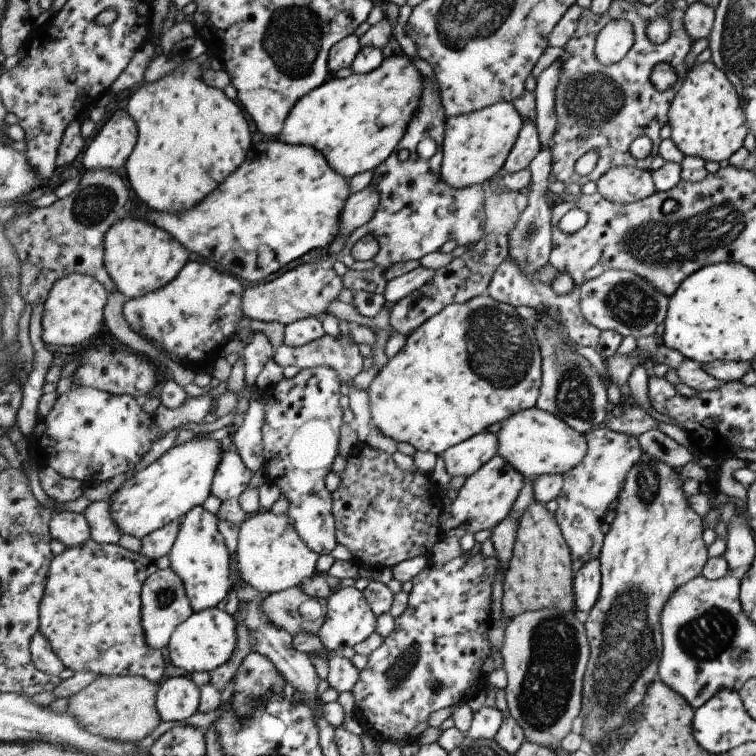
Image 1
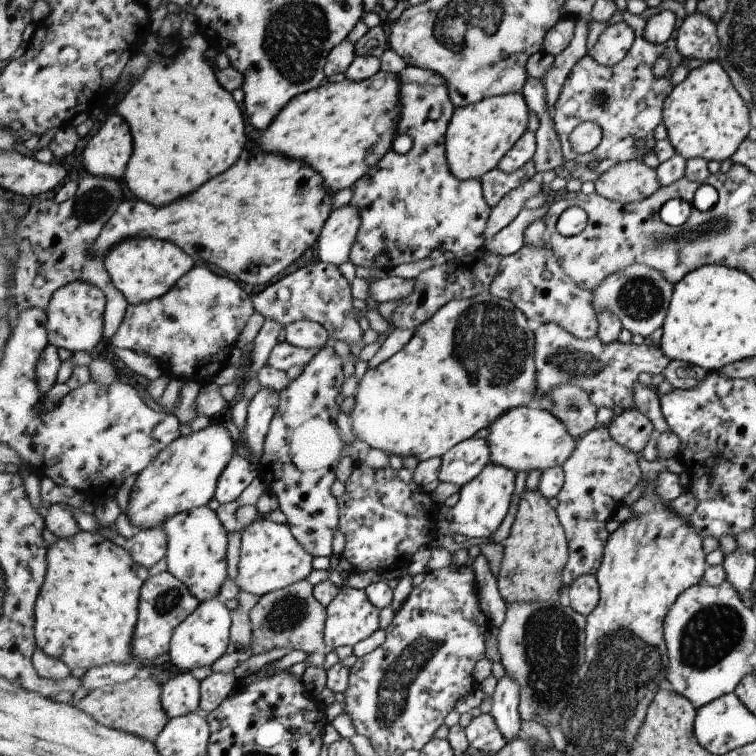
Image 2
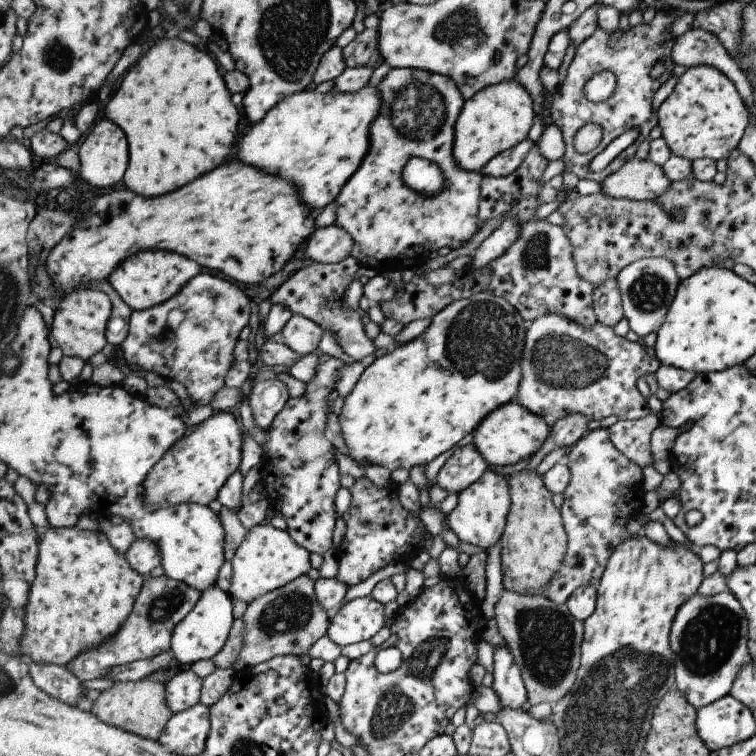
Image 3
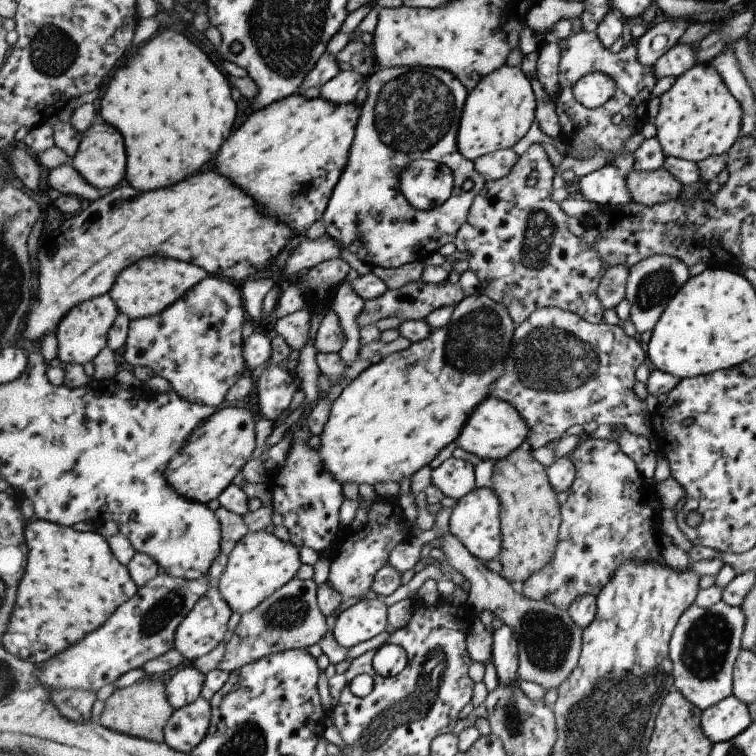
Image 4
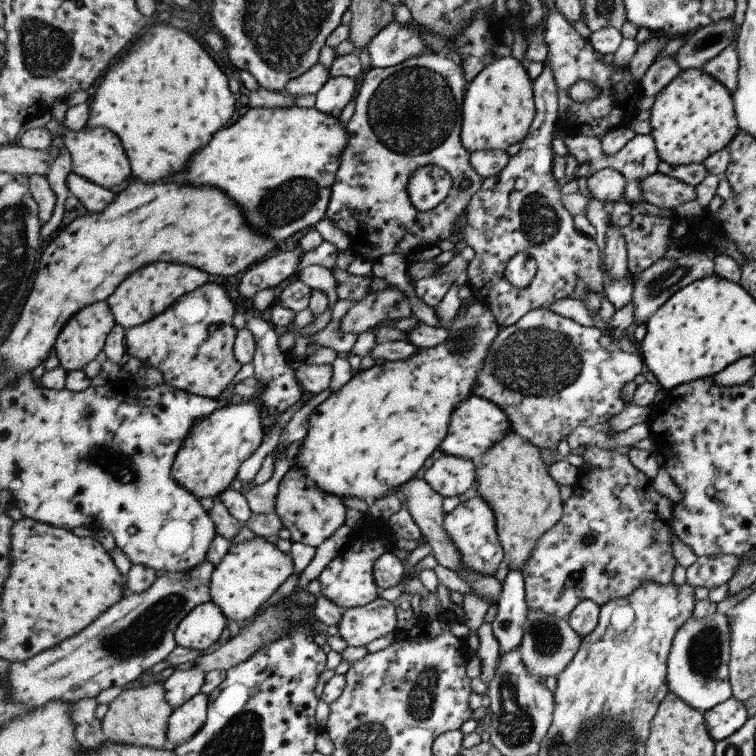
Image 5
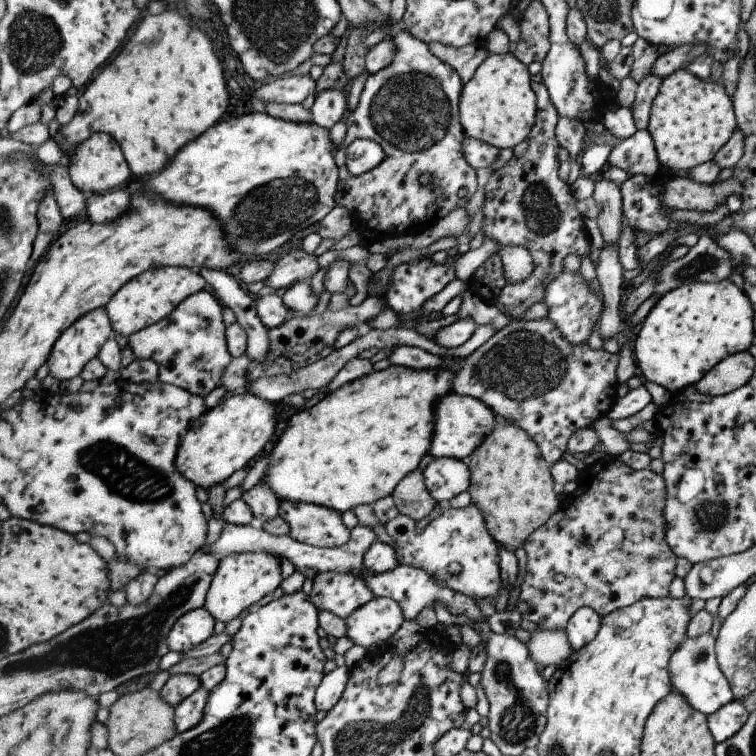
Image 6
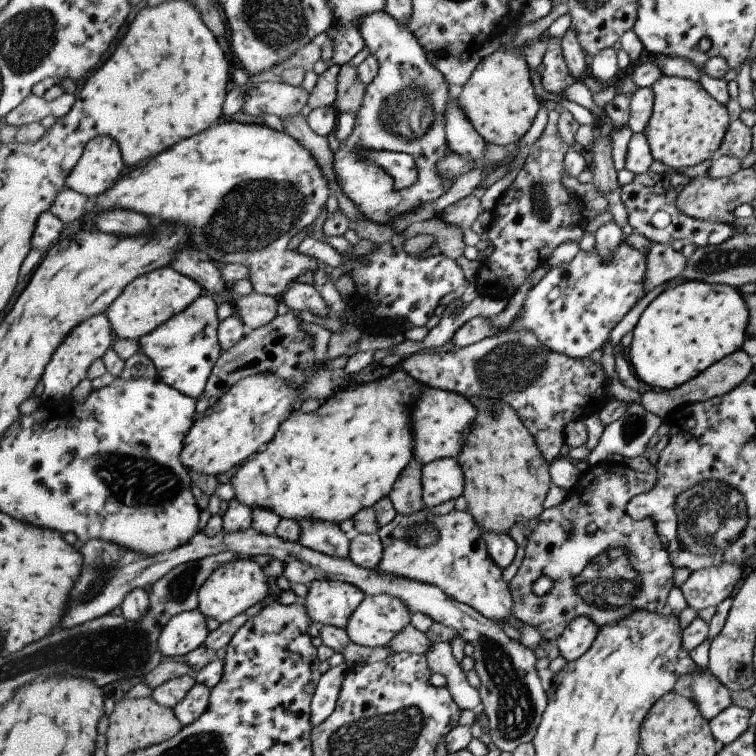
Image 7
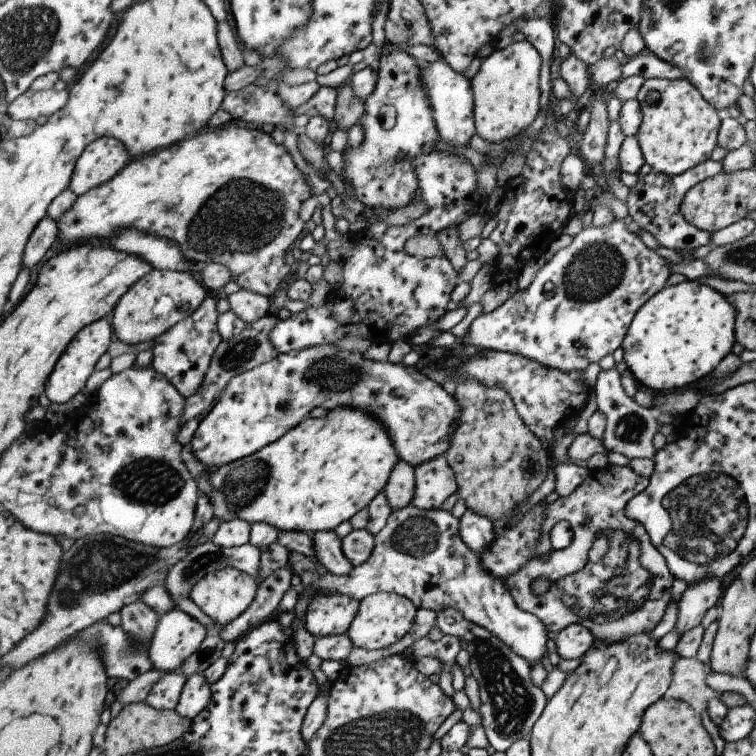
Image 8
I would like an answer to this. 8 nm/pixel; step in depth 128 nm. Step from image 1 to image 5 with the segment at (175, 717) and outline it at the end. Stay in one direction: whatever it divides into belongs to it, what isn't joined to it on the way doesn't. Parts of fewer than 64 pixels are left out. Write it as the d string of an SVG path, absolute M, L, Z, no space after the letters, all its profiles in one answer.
M199 668L175 670L164 682L168 701L175 708L183 706L202 691L207 675L208 673Z

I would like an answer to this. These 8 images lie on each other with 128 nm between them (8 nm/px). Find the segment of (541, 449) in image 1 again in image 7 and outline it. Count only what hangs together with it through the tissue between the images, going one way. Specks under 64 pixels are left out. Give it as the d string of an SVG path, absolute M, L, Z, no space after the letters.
M427 385L425 392L413 402L412 414L415 422L413 452L417 462L425 465L446 457L458 458L461 455L465 440L476 423L477 408L469 397Z

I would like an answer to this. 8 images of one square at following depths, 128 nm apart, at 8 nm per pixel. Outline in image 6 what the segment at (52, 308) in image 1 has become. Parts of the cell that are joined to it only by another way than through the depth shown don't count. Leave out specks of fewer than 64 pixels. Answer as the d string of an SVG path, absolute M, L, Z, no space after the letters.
M99 307L87 315L83 315L79 320L69 327L64 335L56 342L52 355L48 360L49 375L57 377L61 382L71 380L83 372L83 368L99 356L101 349L109 339L113 338L115 332L112 319L106 307Z

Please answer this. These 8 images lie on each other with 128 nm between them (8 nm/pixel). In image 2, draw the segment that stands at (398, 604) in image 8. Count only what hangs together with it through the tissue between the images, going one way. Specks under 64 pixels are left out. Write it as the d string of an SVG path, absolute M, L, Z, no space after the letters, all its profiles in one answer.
M345 586L328 606L324 639L331 650L339 646L355 646L379 628L379 609L369 600L366 589Z

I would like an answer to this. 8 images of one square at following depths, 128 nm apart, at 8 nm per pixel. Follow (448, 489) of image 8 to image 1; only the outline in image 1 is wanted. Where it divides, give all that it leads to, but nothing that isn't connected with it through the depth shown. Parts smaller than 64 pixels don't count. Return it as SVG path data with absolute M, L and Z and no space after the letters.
M482 432L455 445L443 454L446 470L451 476L473 476L499 452L498 433Z

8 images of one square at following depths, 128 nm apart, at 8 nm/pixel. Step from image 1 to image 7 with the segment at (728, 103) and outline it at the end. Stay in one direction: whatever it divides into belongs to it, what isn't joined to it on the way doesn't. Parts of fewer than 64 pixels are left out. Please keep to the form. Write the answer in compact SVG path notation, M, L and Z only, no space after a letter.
M661 76L655 84L651 86L653 94L655 94L655 103L653 115L651 116L644 134L647 136L647 142L651 148L655 161L670 167L670 169L684 170L697 166L705 160L713 158L713 152L720 148L725 134L727 134L729 118L727 118L727 110L725 105L719 104L701 84L687 77Z

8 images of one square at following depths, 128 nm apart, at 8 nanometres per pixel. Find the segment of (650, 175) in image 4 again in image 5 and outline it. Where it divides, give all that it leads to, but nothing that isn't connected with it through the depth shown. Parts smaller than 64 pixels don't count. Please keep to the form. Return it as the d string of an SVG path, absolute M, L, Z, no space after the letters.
M661 171L648 176L640 182L640 185L644 200L659 208L675 211L682 204L697 198L696 187Z

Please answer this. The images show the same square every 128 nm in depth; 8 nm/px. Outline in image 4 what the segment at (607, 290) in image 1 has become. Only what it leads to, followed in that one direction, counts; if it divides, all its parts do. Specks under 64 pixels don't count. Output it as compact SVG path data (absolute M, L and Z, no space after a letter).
M651 255L648 259L633 265L629 270L626 298L632 304L630 320L638 335L643 332L653 332L669 303L698 269L691 268L680 258L671 255Z

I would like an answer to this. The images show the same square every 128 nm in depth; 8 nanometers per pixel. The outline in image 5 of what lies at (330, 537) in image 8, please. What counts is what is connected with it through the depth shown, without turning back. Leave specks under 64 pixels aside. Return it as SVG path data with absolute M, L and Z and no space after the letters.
M292 467L281 481L276 513L292 541L317 548L345 524L347 506L341 497L325 492L301 467Z

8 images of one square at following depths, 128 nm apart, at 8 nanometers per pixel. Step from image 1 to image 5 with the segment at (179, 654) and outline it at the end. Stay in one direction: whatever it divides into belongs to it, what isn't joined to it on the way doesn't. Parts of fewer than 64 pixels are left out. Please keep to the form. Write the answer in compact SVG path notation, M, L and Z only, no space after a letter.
M213 600L195 607L182 621L176 630L176 641L179 647L207 652L218 642L225 630L228 616Z

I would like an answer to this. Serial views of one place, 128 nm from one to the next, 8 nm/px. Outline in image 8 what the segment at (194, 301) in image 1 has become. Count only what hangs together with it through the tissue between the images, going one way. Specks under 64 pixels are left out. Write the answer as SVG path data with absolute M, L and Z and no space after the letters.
M211 293L201 308L193 312L191 319L177 324L171 332L157 339L152 349L152 367L167 376L185 399L200 392L201 384L205 383L205 376L208 376L209 368L212 367L213 356L216 356L217 348L223 342L223 338L219 336L217 298L216 294Z

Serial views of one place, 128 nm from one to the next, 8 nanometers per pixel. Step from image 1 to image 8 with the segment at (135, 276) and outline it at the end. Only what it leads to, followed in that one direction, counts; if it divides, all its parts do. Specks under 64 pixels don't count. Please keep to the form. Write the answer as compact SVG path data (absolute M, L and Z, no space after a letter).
M154 269L125 294L111 315L115 339L125 342L127 346L160 339L177 324L191 319L193 312L201 308L210 294L199 277L189 271Z

